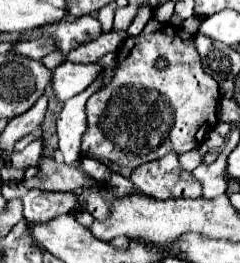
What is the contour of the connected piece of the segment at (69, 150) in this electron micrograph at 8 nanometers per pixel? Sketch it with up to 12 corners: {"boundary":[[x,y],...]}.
{"boundary":[[101,78],[69,98],[57,120],[59,150],[67,164],[81,154],[87,128],[85,102]]}

